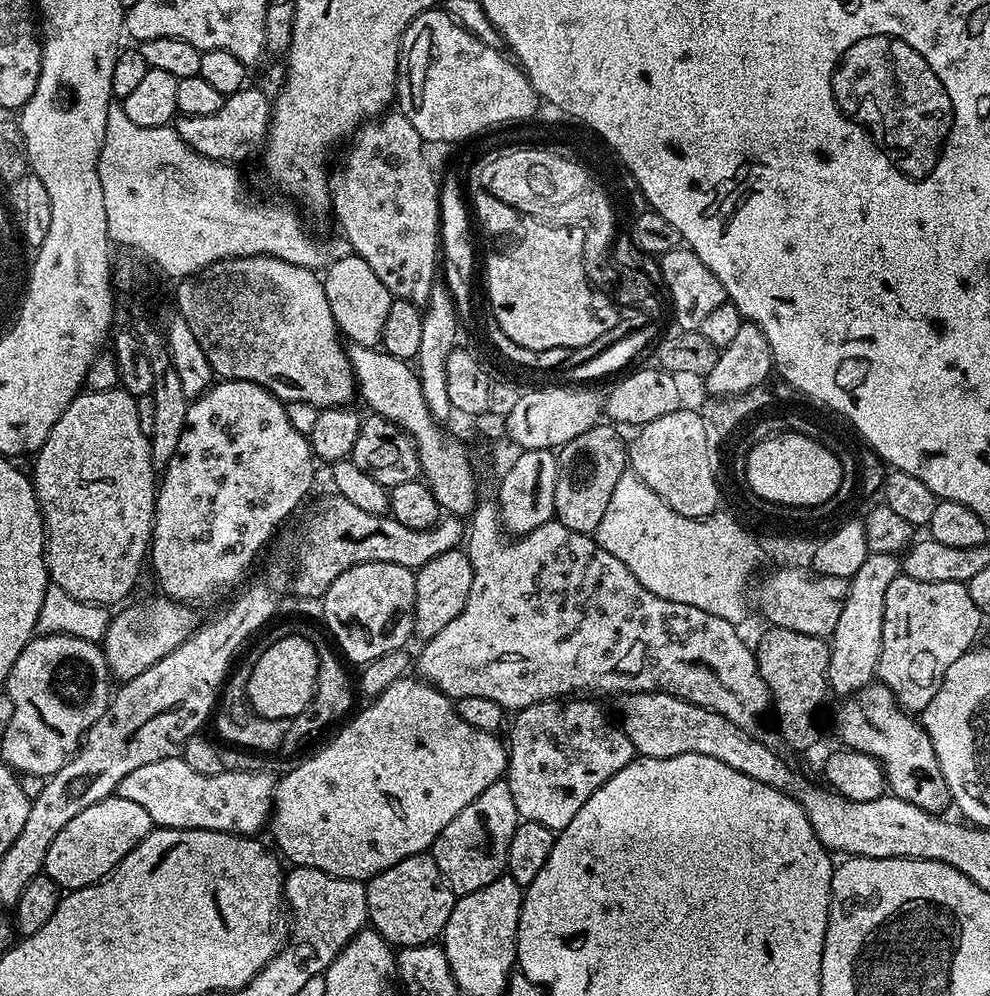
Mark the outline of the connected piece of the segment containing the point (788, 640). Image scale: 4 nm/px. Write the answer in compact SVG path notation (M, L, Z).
M785 628L767 629L768 633L760 640L760 645L755 645L756 661L758 670L766 682L768 691L772 694L771 711L776 716L775 727L778 729L778 736L781 741L784 740L792 748L804 752L807 748L812 748L819 738L820 732L816 729L816 715L820 712L820 703L824 700L824 695L829 695L828 686L828 649L829 645L819 636L810 634L798 634L794 630Z

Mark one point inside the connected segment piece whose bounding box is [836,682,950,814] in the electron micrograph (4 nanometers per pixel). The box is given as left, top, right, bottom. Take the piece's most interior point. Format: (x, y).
(871, 721)

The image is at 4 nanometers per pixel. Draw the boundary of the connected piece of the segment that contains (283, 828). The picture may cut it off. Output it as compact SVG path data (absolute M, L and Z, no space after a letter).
M405 678L394 682L394 686L390 686L382 695L368 702L368 705L321 752L314 753L309 760L302 761L297 768L290 769L285 774L284 780L282 778L276 780L276 790L272 797L270 829L272 828L272 836L277 844L275 847L281 857L289 856L292 859L291 863L296 866L320 868L331 876L367 882L382 870L402 862L402 858L427 853L438 838L438 834L442 834L442 830L450 826L452 819L462 814L462 810L466 810L466 806L470 806L470 802L474 802L474 798L478 798L478 794L482 794L486 786L490 786L495 780L505 775L508 767L508 749L505 741L503 739L500 741L499 735L483 732L470 726L470 722L462 722L452 697L439 692L436 685L428 683L423 678L412 679Z

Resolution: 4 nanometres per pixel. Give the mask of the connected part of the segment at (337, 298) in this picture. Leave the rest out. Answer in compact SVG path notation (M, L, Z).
M347 255L341 260L333 259L323 273L326 302L330 302L330 314L334 314L336 327L345 341L374 348L380 344L382 326L386 326L386 314L390 314L394 297L386 286L382 286L378 274L366 266L361 256Z

